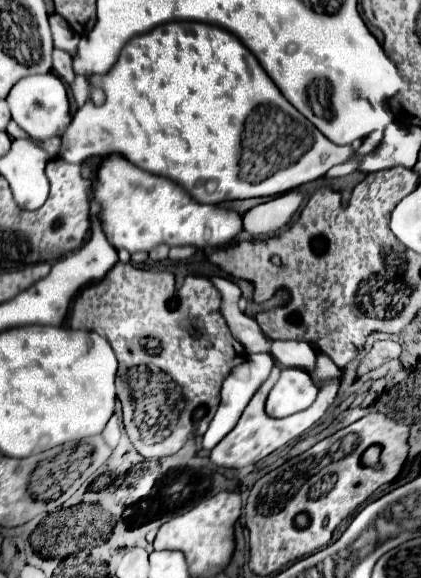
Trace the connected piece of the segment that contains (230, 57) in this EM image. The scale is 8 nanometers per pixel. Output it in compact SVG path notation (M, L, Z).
M167 22L143 36L135 36L121 50L119 62L107 74L89 78L89 82L103 88L107 100L99 108L87 102L75 112L71 126L63 134L59 156L67 162L83 162L89 156L121 152L141 170L183 186L201 204L285 194L325 176L331 166L353 156L351 146L331 144L285 100L235 34L213 24Z

